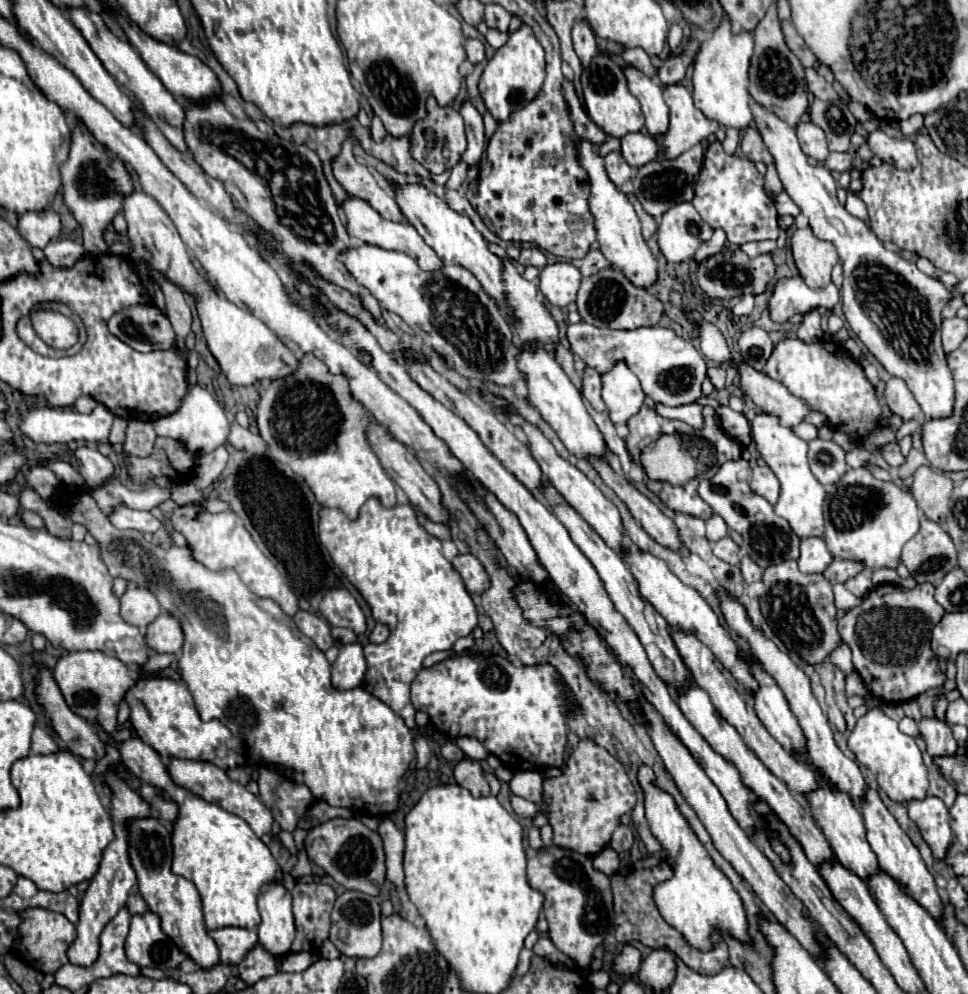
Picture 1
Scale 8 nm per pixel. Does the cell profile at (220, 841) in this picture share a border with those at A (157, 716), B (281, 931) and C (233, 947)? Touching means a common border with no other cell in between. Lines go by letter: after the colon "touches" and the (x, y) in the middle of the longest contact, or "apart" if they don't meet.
A: touches (149, 746)
B: touches (257, 902)
C: touches (233, 926)

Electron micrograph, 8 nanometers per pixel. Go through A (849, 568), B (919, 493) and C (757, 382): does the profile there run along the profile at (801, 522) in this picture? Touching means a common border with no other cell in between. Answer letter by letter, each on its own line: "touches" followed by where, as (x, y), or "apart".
A: apart
B: apart
C: touches (776, 417)

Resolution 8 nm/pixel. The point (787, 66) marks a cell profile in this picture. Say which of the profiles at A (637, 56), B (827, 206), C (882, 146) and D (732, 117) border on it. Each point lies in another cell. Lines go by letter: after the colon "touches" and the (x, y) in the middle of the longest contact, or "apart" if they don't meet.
A: apart
B: touches (773, 112)
C: apart
D: touches (748, 66)

